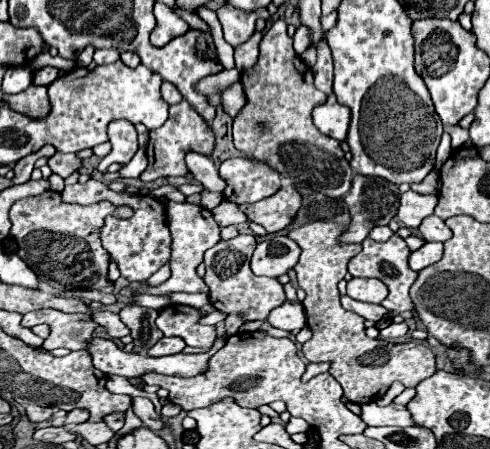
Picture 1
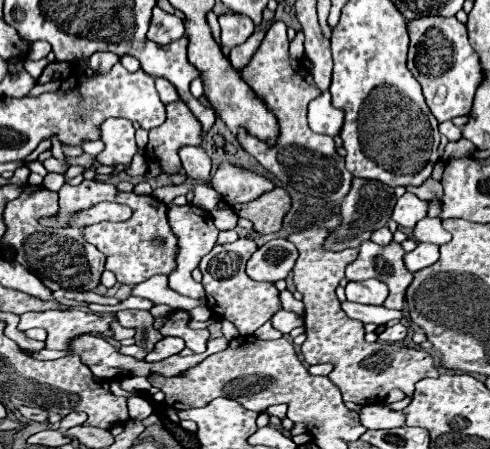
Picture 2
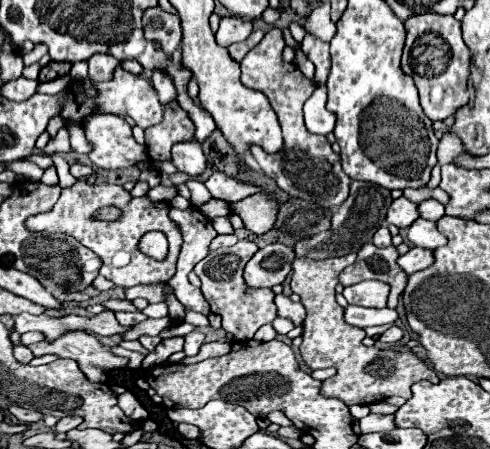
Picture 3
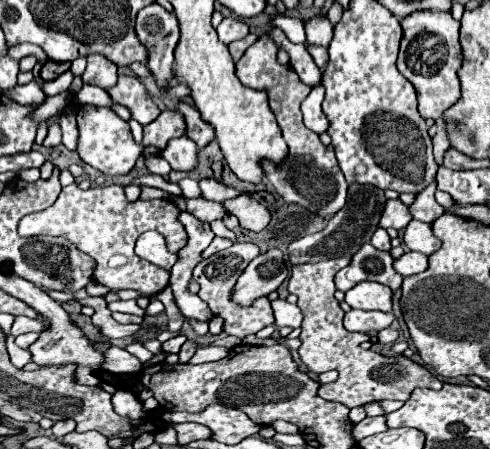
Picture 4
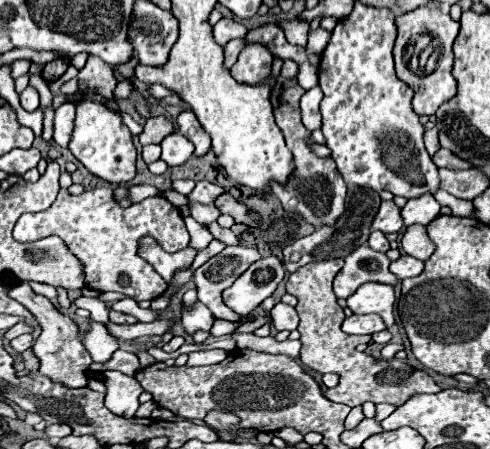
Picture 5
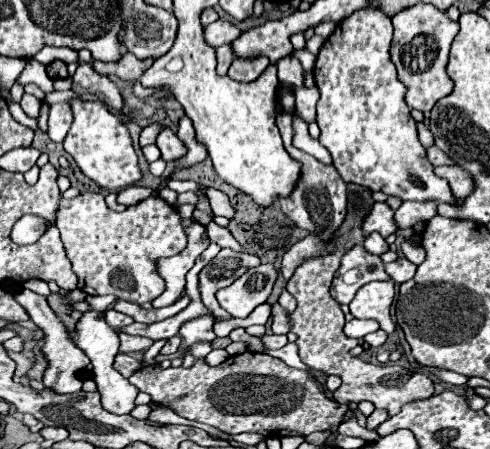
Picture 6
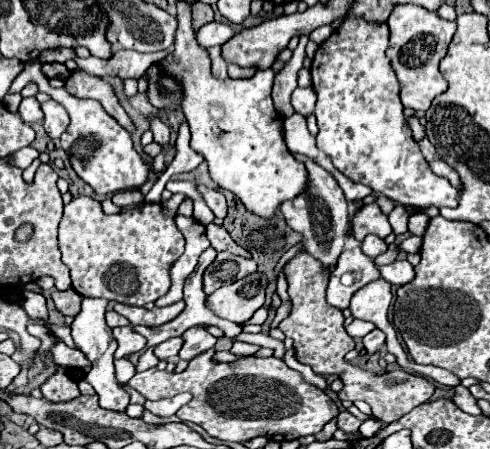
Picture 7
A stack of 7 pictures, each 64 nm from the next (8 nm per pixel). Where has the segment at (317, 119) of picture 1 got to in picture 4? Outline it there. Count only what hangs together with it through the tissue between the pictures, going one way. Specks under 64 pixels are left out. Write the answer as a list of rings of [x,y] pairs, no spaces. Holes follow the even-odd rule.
[[[318,84],[312,88],[308,98],[302,102],[302,114],[304,114],[304,124],[308,130],[322,134],[328,130],[328,118],[322,112],[322,100],[324,100],[324,86]]]

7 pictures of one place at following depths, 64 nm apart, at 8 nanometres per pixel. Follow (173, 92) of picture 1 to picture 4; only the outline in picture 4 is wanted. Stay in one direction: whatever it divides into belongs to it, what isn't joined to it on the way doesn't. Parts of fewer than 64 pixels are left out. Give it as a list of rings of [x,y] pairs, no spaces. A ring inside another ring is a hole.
[[[150,4],[140,10],[136,18],[136,32],[140,42],[150,48],[152,56],[148,60],[148,68],[162,92],[170,90],[172,80],[172,62],[174,48],[180,38],[178,20],[172,12],[166,12],[160,4]]]

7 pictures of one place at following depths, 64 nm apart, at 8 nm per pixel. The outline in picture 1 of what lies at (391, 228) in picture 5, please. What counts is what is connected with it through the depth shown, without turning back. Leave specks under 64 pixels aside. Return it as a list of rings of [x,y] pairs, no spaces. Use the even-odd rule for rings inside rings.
[[[408,190],[400,198],[400,208],[396,218],[408,228],[418,228],[426,216],[434,214],[436,204],[438,204],[438,194],[424,196],[414,190]]]

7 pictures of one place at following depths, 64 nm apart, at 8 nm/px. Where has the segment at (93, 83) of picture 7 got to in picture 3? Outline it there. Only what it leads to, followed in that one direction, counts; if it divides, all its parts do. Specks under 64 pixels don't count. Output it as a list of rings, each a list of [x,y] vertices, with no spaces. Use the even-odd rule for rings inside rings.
[[[94,54],[88,60],[88,68],[90,68],[90,80],[92,82],[102,82],[102,80],[110,80],[114,68],[118,66],[118,60],[114,56],[108,54]]]

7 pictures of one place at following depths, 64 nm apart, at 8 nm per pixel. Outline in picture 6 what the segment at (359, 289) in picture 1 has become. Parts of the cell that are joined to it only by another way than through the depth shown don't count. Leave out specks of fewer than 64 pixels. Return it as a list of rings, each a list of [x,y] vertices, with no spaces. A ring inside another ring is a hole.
[[[388,280],[388,282],[368,282],[368,284],[364,284],[356,292],[354,300],[348,306],[350,306],[350,312],[352,312],[354,318],[374,318],[374,320],[380,322],[380,328],[384,332],[392,334],[394,328],[396,328],[396,324],[390,318],[390,306],[392,306],[392,302],[394,302],[394,282]]]

